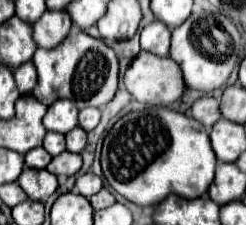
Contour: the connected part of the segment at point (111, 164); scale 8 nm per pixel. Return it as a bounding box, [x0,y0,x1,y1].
[102,107,216,205]

